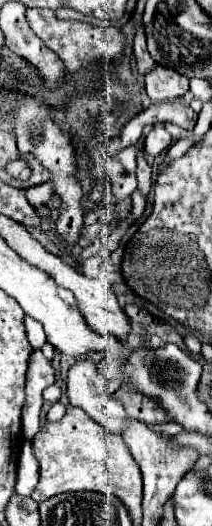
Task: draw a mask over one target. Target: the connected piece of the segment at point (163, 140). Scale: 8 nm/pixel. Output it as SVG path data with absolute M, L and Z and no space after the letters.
M153 128L145 138L145 152L151 156L159 156L171 144L173 144L173 138L165 128Z

